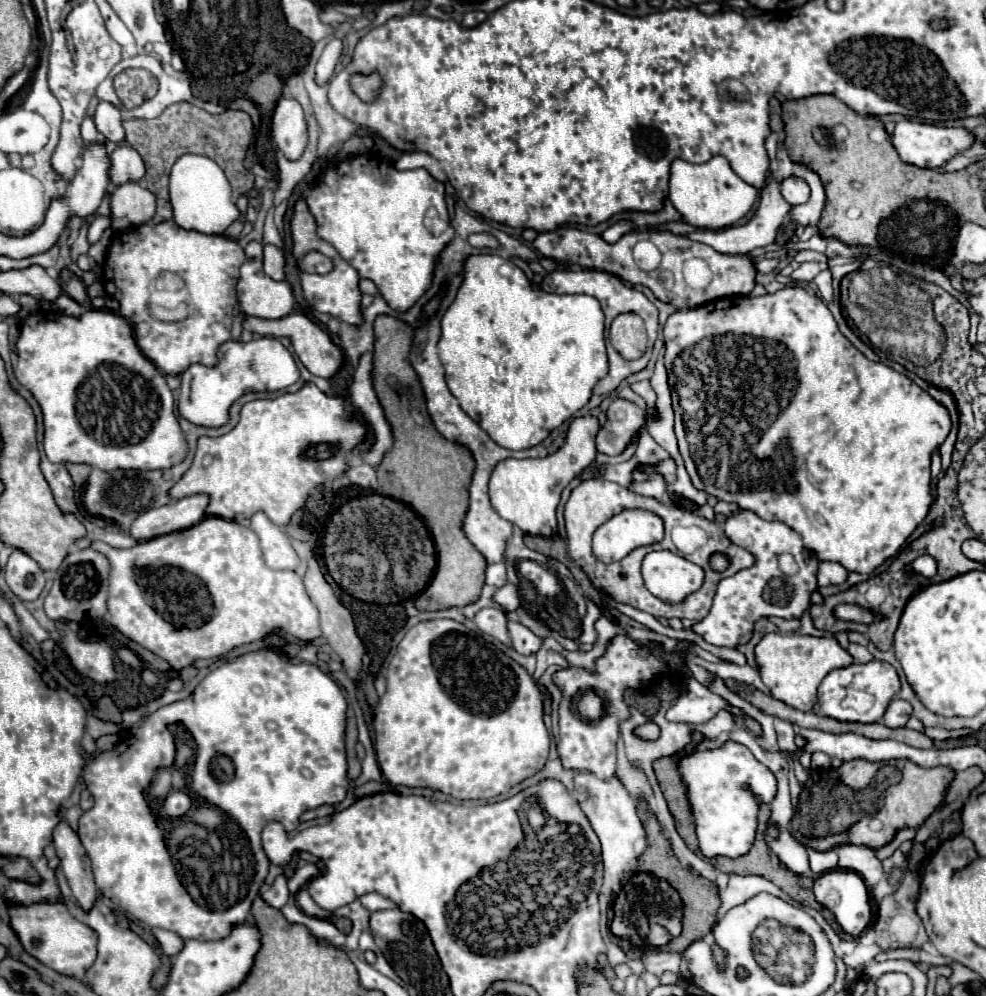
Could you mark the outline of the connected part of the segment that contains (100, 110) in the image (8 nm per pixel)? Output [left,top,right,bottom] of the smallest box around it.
[95,102,125,142]

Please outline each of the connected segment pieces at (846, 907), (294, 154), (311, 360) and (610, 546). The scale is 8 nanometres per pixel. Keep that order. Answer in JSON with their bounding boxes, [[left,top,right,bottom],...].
[[813,870,871,934],[271,98,307,160],[243,312,341,378],[592,508,665,564]]

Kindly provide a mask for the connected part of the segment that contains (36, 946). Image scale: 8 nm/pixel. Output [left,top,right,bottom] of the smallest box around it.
[9,904,95,978]

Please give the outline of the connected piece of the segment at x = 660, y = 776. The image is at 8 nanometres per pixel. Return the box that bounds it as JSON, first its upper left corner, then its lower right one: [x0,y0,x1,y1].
[653,756,699,854]

